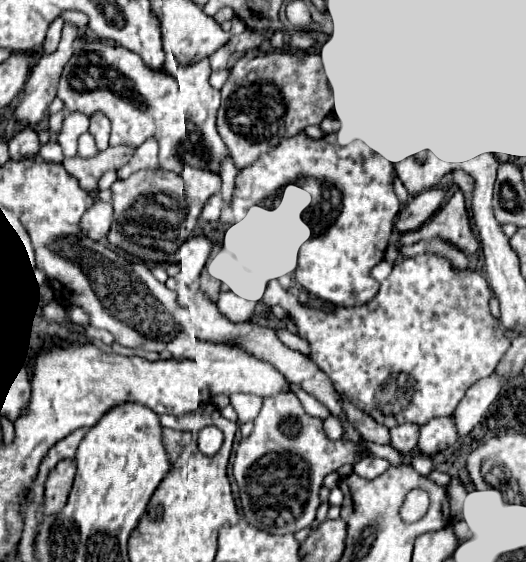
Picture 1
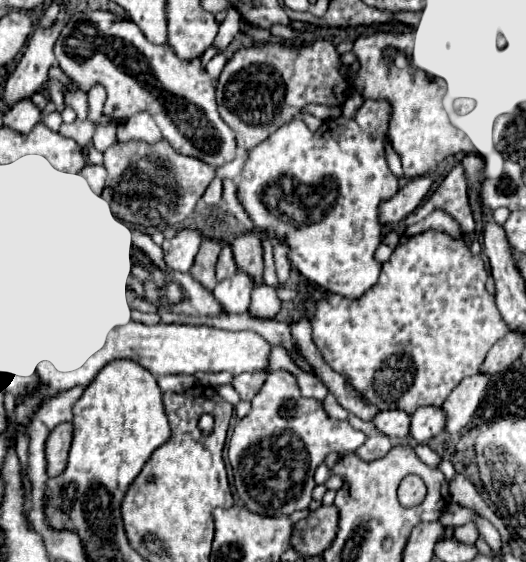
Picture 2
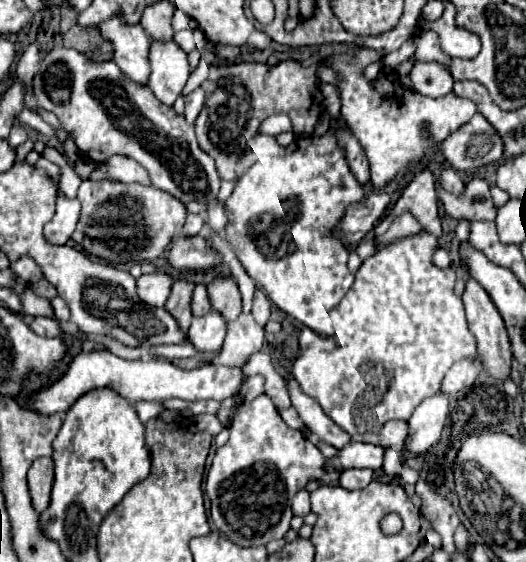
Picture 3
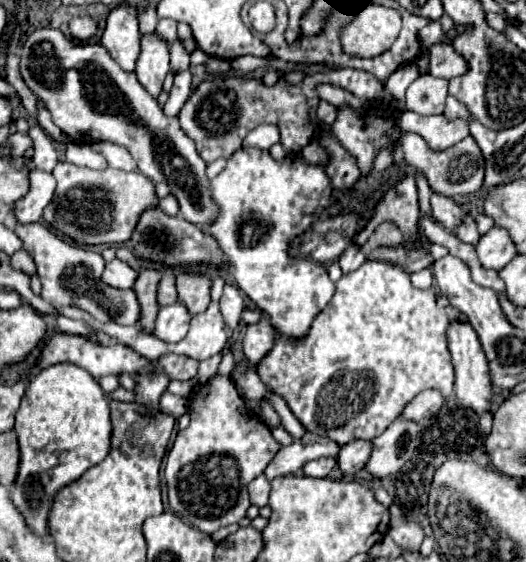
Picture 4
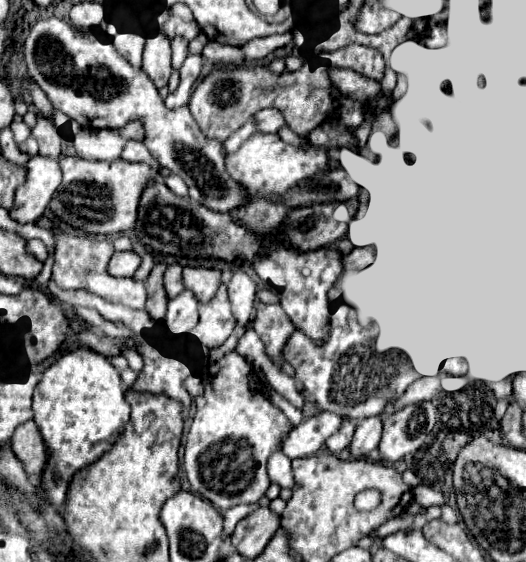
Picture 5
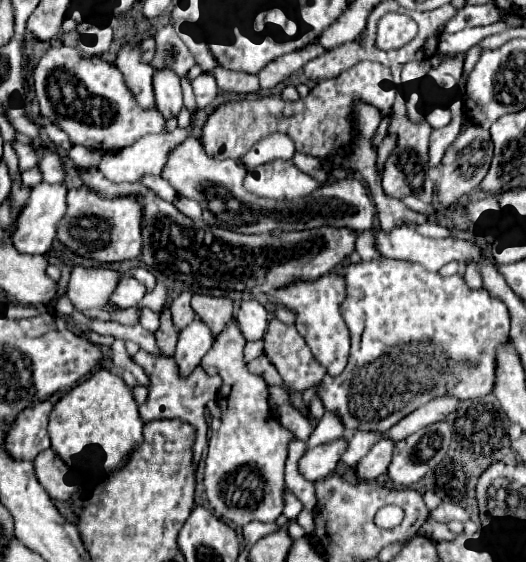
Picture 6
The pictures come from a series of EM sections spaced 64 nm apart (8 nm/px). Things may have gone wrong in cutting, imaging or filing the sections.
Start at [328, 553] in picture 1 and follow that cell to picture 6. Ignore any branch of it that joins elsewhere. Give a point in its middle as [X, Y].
[267, 557]

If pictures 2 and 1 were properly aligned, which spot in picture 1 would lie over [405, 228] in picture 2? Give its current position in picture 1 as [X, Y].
[407, 244]

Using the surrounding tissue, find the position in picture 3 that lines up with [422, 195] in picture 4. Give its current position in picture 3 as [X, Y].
[435, 176]

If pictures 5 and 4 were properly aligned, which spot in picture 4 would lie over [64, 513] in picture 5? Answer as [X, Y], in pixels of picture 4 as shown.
[43, 525]

